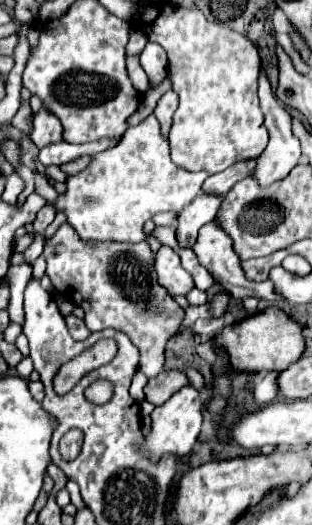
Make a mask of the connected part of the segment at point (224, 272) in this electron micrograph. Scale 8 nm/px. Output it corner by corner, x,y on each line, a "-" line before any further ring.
215,219
211,223
207,223
201,231
199,231
199,237
197,237
197,243
193,245
193,251
195,255
199,257
199,263
213,275
213,279
227,291
231,293
231,297
235,299
243,299
243,297
257,297
257,299
267,299
267,301
277,301
281,299
275,289
273,289
273,283
271,281
261,281
261,283
251,283
245,279
243,275
243,269
239,265
239,257
237,253
233,251
233,241
229,239
229,235
225,235
221,223

